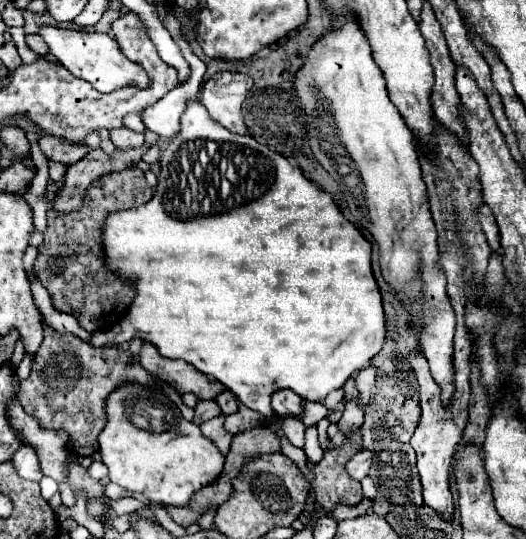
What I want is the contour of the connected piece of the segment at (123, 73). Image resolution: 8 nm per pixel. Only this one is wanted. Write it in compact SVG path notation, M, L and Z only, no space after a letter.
M42 27L40 35L50 47L50 55L64 65L74 77L88 81L98 91L110 93L126 85L134 85L138 89L150 87L150 79L138 63L126 59L118 47L118 43L106 33L88 33L88 31L72 31L72 29L58 29L58 27Z

